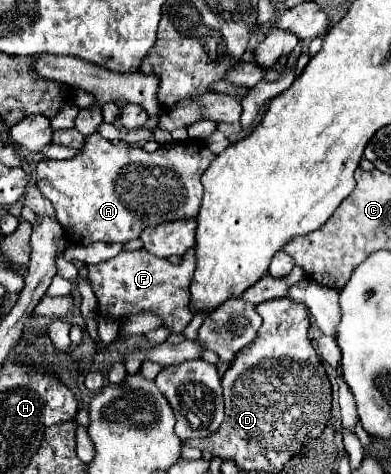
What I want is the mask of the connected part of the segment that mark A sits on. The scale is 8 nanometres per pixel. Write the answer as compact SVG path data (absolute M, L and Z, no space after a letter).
M99 133L87 137L85 147L79 155L67 161L39 161L37 165L37 187L53 203L55 217L61 223L71 245L91 245L97 241L105 243L127 243L139 239L139 233L149 225L197 219L203 187L201 175L217 155L199 139L187 139L173 145L161 145L155 153L147 153L137 145L111 143Z

